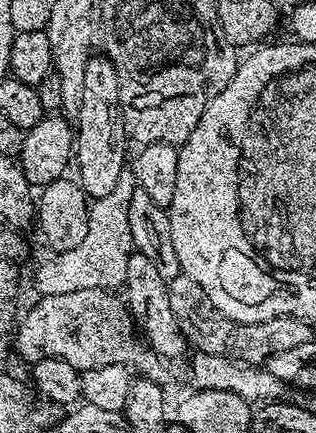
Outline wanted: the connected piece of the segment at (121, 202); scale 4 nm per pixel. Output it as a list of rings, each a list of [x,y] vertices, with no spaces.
[[[124,170],[113,194],[105,194],[90,201],[89,231],[73,250],[48,255],[48,260],[35,272],[35,288],[39,296],[73,294],[75,290],[106,288],[119,290],[127,283],[129,258],[134,249],[133,234],[129,230],[129,202],[133,199],[137,181],[130,171]]]

